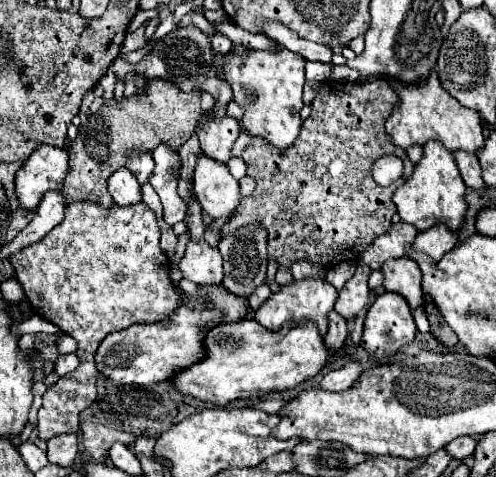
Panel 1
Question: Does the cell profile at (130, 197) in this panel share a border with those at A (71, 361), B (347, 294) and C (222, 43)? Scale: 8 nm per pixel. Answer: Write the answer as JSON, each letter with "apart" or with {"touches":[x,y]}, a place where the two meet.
{"A":"apart","B":"apart","C":"apart"}

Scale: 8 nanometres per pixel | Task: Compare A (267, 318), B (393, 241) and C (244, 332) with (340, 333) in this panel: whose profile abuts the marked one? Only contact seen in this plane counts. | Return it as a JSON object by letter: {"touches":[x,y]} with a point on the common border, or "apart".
{"A":{"touches":[328,323]},"B":"apart","C":{"touches":[326,347]}}

